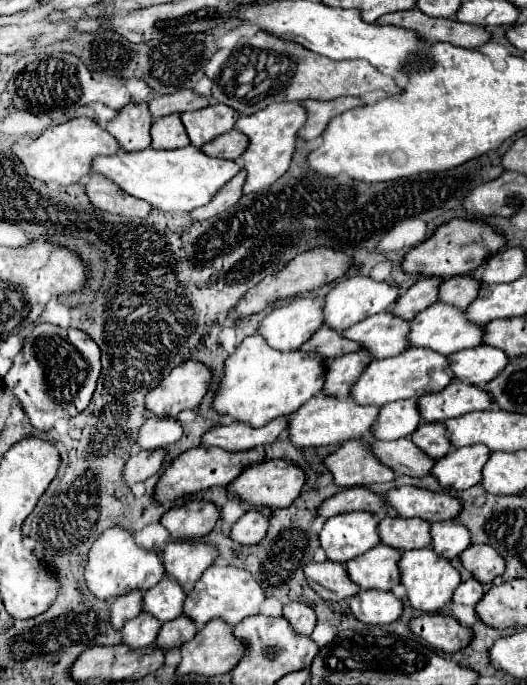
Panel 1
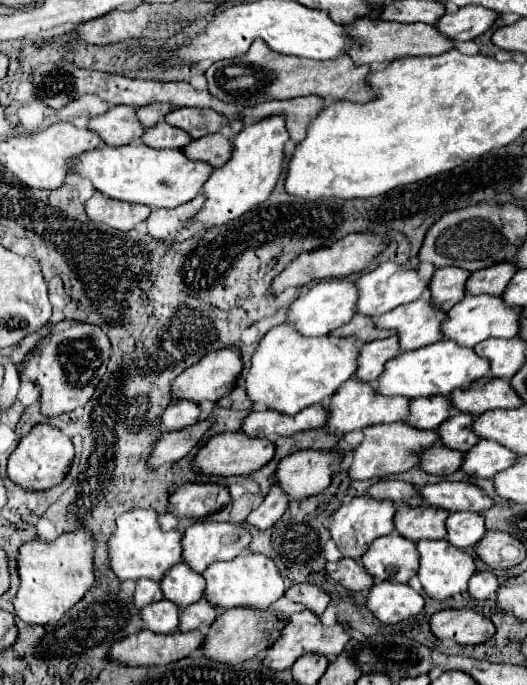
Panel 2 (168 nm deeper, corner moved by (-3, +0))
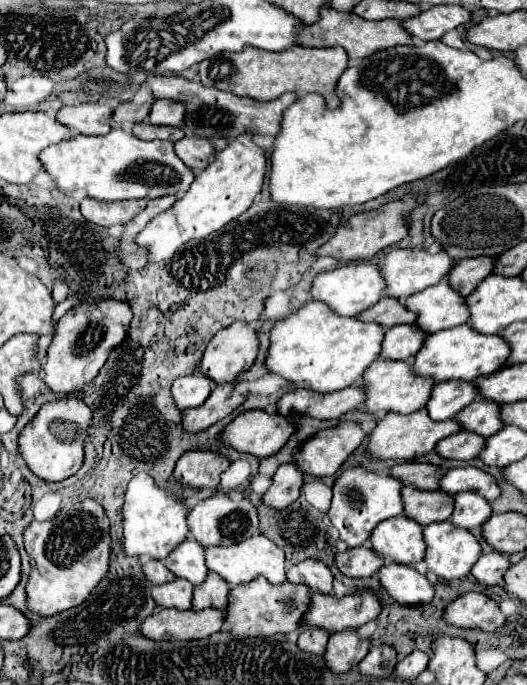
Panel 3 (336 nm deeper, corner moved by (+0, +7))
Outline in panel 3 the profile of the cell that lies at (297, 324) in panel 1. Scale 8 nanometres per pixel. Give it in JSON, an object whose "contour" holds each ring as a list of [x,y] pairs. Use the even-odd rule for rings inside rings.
{"contour":[[[352,262],[352,264],[338,266],[336,270],[330,270],[330,272],[322,272],[314,278],[314,284],[312,284],[314,300],[324,302],[334,314],[340,314],[340,316],[360,314],[368,306],[376,304],[382,298],[382,294],[384,294],[384,280],[378,272],[378,266],[370,262]]]}

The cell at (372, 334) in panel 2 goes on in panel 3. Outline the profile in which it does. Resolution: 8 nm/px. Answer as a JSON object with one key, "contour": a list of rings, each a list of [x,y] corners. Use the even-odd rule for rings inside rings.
{"contour":[[[380,298],[380,302],[376,302],[376,306],[370,306],[358,318],[364,320],[364,322],[376,322],[382,328],[390,328],[390,326],[396,326],[396,324],[414,324],[416,322],[416,314],[406,310],[394,298]]]}

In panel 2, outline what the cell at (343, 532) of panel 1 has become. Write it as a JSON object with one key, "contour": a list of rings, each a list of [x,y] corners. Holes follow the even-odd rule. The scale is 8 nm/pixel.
{"contour":[[[357,495],[353,499],[349,499],[347,503],[343,503],[335,513],[333,513],[333,527],[331,527],[331,535],[339,547],[339,551],[345,557],[351,559],[361,559],[365,555],[365,551],[369,549],[369,545],[383,535],[389,535],[395,531],[393,525],[393,515],[395,515],[395,507],[393,501],[381,501],[381,499],[373,499],[369,495]]]}

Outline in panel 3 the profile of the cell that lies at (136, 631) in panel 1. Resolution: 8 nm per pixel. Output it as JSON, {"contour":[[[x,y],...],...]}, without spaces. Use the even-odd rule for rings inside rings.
{"contour":[[[176,578],[172,582],[152,586],[152,598],[160,608],[176,608],[176,610],[188,610],[192,600],[194,586],[182,578]]]}

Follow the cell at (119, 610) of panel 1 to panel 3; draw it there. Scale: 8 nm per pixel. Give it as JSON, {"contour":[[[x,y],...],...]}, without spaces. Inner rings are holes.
{"contour":[[[148,560],[148,562],[144,562],[144,564],[142,564],[142,570],[144,570],[146,580],[148,580],[152,586],[174,580],[172,572],[170,572],[160,560]]]}

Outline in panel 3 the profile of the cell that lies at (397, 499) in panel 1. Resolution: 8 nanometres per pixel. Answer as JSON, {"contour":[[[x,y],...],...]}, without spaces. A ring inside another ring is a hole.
{"contour":[[[472,466],[448,470],[440,480],[440,490],[450,496],[458,492],[476,492],[488,502],[492,502],[500,494],[500,488],[494,482],[494,478],[482,472],[480,468],[472,468]]]}

